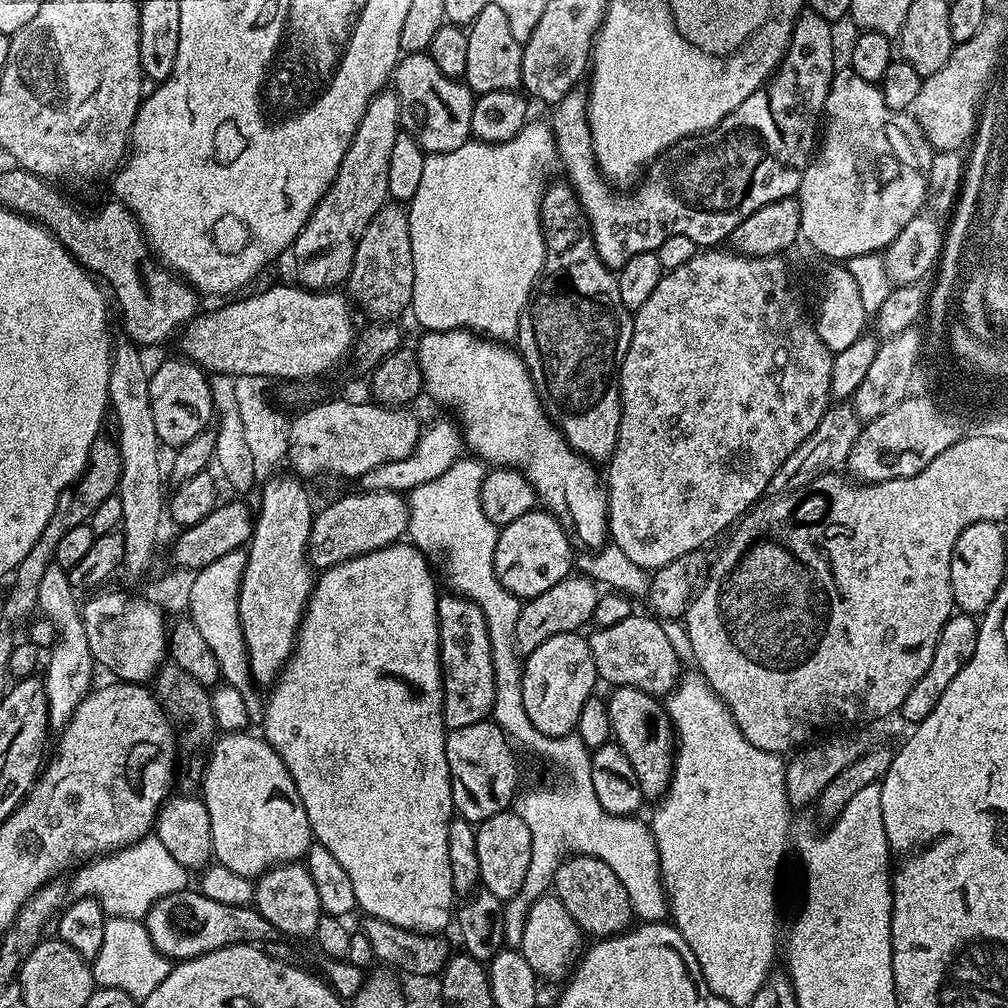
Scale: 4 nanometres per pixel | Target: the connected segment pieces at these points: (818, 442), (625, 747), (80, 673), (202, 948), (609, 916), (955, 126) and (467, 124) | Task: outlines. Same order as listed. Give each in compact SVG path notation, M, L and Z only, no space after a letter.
M840 402L829 407L822 422L818 422L814 434L810 434L810 438L806 438L806 442L802 442L802 446L798 446L798 450L794 450L794 454L790 454L786 462L782 462L778 474L770 478L768 492L772 494L793 492L799 488L805 488L810 482L814 482L814 478L824 476L827 472L843 469L847 465L848 455L858 438L861 427L862 421L856 416L852 406Z
M634 686L613 687L609 692L612 693L606 696L606 703L614 743L623 750L626 758L630 758L630 766L634 766L645 801L659 801L672 779L674 759L674 729L665 705L657 697Z
M55 562L46 566L46 572L42 574L42 583L38 586L36 607L42 613L43 619L49 620L56 628L56 640L51 648L47 649L46 663L42 668L48 703L48 726L52 730L63 730L70 722L74 710L78 710L78 706L94 688L94 661L90 654L90 642L86 642L86 626L78 600L76 604L76 596L77 593L68 581L66 569Z
M198 890L175 892L162 898L150 909L142 923L148 927L154 946L173 962L192 960L195 956L225 948L228 944L263 946L278 936L276 928L255 906L226 906L222 902L206 898Z
M569 855L561 859L556 867L554 877L554 895L570 910L570 918L580 927L581 933L592 935L592 938L617 936L620 932L627 932L634 917L630 898L626 898L626 886L618 882L618 874L593 856Z
M996 28L978 30L974 38L953 47L942 70L934 70L934 74L924 77L922 90L918 90L914 105L914 115L928 145L936 152L959 153L963 144L965 143L965 147L973 139L978 109L981 107L982 97L990 88L992 71L1000 56L1000 50L996 47L996 35Z
M405 53L392 75L399 98L401 125L415 137L425 153L448 153L471 139L475 95L463 81L442 74L427 53Z

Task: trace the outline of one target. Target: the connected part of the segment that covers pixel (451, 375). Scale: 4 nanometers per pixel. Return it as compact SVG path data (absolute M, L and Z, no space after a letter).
M456 328L452 332L424 332L420 345L414 351L424 375L423 391L429 392L440 406L453 408L455 419L462 429L463 443L469 453L492 466L515 468L528 477L537 501L551 512L570 533L577 545L591 550L605 546L608 535L608 490L602 483L602 476L595 472L593 461L579 456L560 435L545 412L536 384L523 359L511 347L485 338L471 330Z

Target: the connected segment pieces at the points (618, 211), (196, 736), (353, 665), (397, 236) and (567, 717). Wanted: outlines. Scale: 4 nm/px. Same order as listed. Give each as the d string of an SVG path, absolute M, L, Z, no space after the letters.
M801 12L792 31L792 42L780 61L780 67L769 76L764 85L754 90L754 94L750 94L750 98L746 98L746 102L742 102L738 110L722 118L719 126L671 149L659 165L661 168L656 180L645 179L639 187L629 192L617 190L609 184L596 165L588 125L588 98L585 89L577 86L573 92L566 94L566 98L554 105L550 123L562 172L564 168L568 175L567 183L576 193L604 265L618 270L626 266L626 262L630 262L634 254L655 252L665 240L675 235L685 235L697 246L719 245L716 243L719 240L727 241L734 226L750 218L754 210L762 210L762 206L770 202L778 202L787 196L795 197L799 193L802 174L818 144L818 129L824 116L826 94L830 94L832 75L838 67L832 28L830 21L816 12Z
M171 662L161 664L156 671L154 691L156 701L164 707L164 713L176 734L175 783L183 795L196 796L204 783L204 767L208 765L209 751L218 736L211 691L190 674L186 674L182 666Z
M397 542L379 548L373 552L362 554L358 558L350 558L346 562L334 565L333 568L325 568L315 577L312 585L312 596L308 600L308 606L304 610L304 617L300 620L300 631L296 634L296 646L292 656L286 663L284 669L276 677L276 683L271 685L269 696L266 696L264 706L264 715L262 723L262 735L268 744L276 751L278 758L286 762L286 770L290 770L290 778L294 778L294 786L298 786L298 798L302 798L302 806L306 806L306 818L312 827L312 835L315 843L326 846L334 858L346 869L350 882L354 885L354 898L359 911L368 916L377 916L386 922L390 922L399 928L405 928L411 932L422 932L425 934L440 934L445 930L447 924L451 925L454 920L454 893L452 890L452 879L450 878L450 850L448 849L448 827L454 818L454 809L452 807L452 787L450 786L450 766L446 766L446 729L444 727L444 677L440 670L440 635L438 634L438 610L436 601L438 591L436 592L436 580L432 577L432 570L428 566L429 557L421 552L415 544L411 542Z
M384 203L378 210L378 214L374 214L374 218L370 218L370 226L366 226L366 230L358 242L358 250L354 254L352 273L347 278L346 288L351 299L358 305L359 311L361 308L366 315L372 316L368 318L373 321L392 322L400 318L396 316L402 315L403 312L405 315L409 311L414 294L414 254L410 246L408 213L399 203Z
M580 632L554 634L554 638L546 638L538 650L527 656L522 667L522 706L526 706L530 722L547 736L575 733L578 714L582 714L582 706L586 706L598 685L587 639Z

